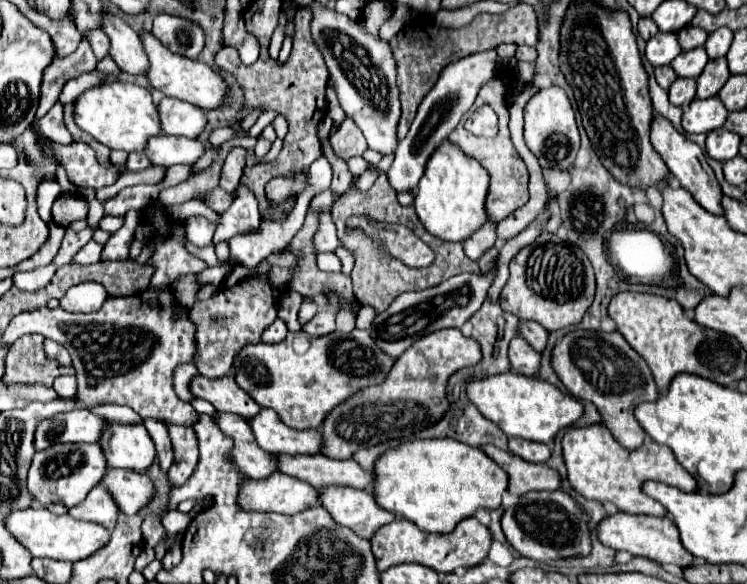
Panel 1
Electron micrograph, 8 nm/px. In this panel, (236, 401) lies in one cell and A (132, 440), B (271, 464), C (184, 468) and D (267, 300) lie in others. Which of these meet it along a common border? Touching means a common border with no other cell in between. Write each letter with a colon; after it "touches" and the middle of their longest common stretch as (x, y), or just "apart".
A: apart
B: touches (234, 413)
C: apart
D: touches (216, 377)

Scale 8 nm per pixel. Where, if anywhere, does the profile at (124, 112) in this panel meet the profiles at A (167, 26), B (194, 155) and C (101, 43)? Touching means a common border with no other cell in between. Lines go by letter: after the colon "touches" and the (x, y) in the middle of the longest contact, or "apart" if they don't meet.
A: apart
B: touches (148, 141)
C: apart

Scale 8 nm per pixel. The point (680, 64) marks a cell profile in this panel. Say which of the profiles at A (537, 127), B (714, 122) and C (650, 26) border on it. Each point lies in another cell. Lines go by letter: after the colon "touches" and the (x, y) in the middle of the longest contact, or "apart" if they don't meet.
A: apart
B: apart
C: apart

